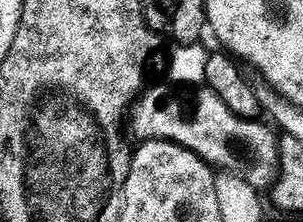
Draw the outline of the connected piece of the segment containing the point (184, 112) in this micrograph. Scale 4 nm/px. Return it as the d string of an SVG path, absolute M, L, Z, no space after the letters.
M204 85L190 90L193 91L190 95L180 95L177 91L147 91L136 100L131 111L133 131L138 140L164 139L167 143L178 143L214 169L240 175L257 189L272 188L277 180L279 135L268 122L261 123L260 118L244 119L231 113L231 109Z

